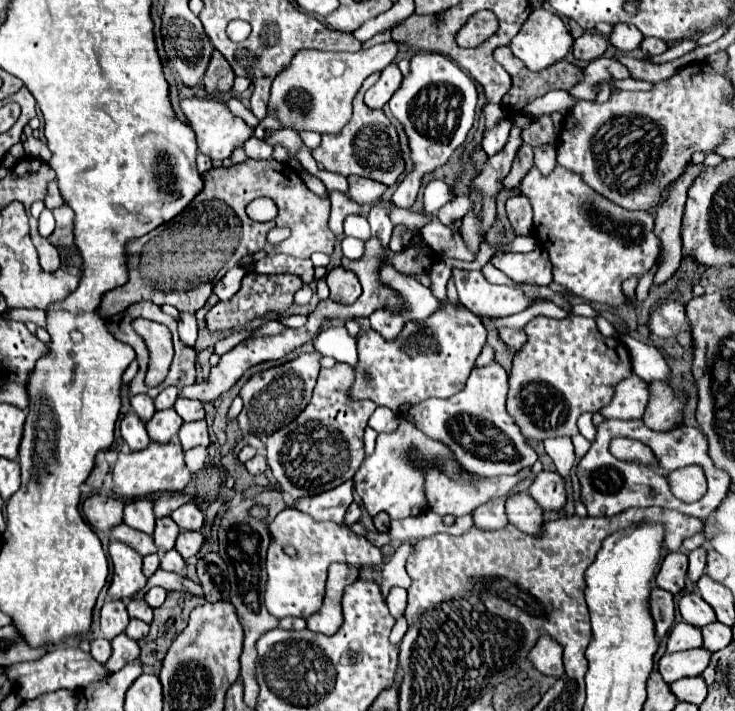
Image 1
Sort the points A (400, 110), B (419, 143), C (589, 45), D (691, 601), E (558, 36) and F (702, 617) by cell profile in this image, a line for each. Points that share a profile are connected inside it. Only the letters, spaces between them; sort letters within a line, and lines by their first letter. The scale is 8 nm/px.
A B
C
D F
E

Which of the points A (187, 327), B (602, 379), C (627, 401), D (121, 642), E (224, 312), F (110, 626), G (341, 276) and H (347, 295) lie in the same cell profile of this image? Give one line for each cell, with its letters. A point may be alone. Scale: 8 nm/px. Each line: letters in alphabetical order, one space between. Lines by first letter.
A
B
C
D
E
F
G H

